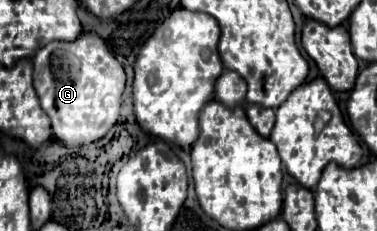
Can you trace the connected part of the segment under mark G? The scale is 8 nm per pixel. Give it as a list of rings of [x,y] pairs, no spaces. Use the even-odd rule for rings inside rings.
[[[82,33],[76,41],[52,41],[34,59],[34,89],[52,121],[54,137],[66,147],[80,147],[102,139],[120,115],[126,75],[106,43],[96,33]]]

